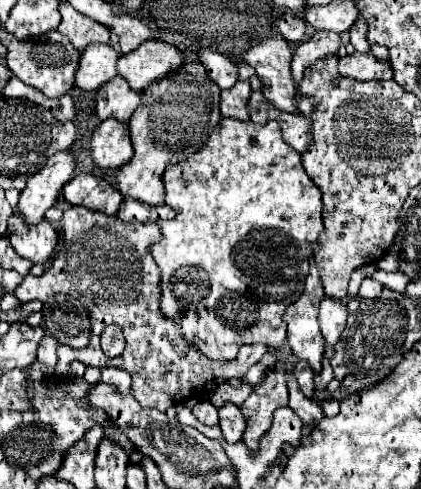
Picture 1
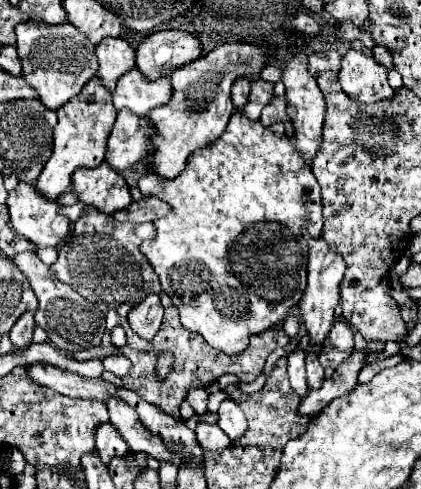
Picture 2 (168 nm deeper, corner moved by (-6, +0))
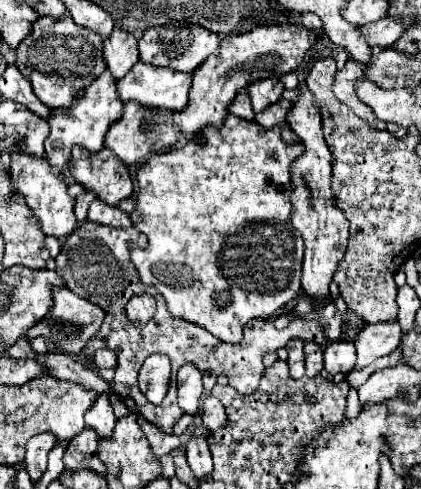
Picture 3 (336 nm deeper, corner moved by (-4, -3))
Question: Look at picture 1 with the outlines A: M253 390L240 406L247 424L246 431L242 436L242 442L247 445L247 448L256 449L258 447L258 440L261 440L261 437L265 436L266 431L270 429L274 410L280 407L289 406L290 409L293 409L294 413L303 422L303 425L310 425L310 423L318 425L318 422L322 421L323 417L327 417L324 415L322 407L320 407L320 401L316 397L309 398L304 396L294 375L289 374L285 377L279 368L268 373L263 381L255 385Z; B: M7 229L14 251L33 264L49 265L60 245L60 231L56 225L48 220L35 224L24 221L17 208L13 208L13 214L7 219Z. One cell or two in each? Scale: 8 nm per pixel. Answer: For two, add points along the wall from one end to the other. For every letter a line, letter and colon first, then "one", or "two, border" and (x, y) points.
A: two, border (286, 377), (288, 391), (289, 405)
B: one

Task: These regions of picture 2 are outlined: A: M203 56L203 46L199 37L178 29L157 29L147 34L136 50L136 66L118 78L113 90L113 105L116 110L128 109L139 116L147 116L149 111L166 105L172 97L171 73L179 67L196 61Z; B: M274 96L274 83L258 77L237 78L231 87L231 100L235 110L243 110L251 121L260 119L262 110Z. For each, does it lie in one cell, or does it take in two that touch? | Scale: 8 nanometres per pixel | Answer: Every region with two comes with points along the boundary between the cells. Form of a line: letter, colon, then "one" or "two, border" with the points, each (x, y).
A: two, border (134, 66), (149, 79), (170, 76)
B: two, border (252, 79), (248, 99), (243, 109)

